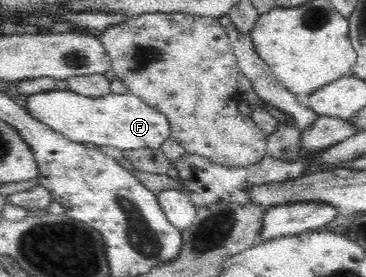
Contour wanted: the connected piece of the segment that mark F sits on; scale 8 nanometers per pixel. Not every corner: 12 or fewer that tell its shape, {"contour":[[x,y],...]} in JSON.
{"contour":[[131,94],[30,95],[26,112],[70,141],[161,149],[170,122]]}

